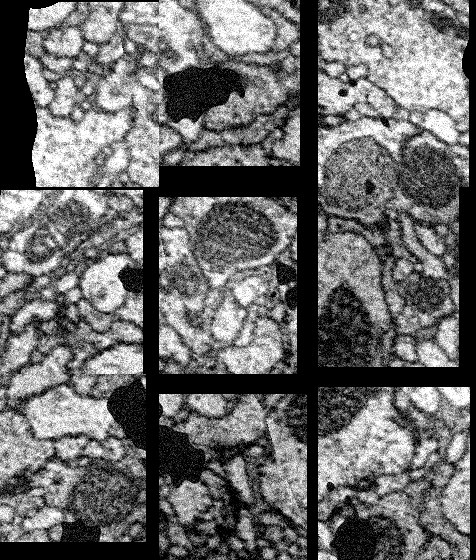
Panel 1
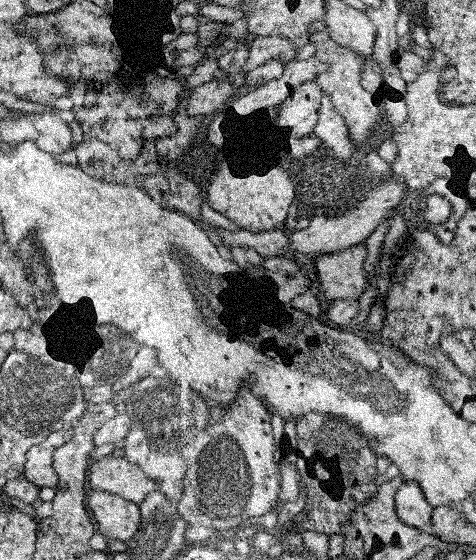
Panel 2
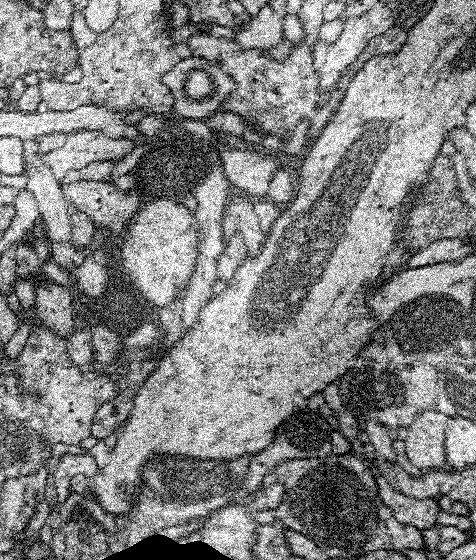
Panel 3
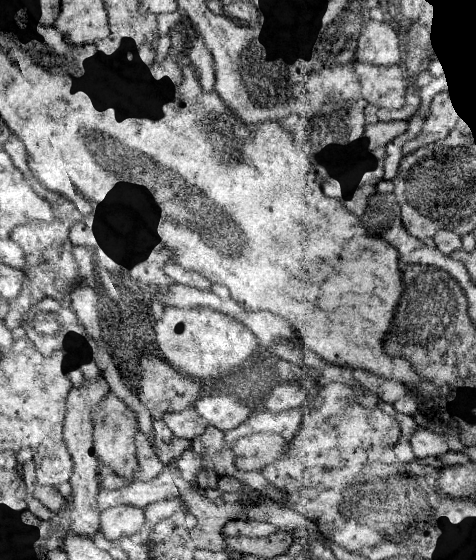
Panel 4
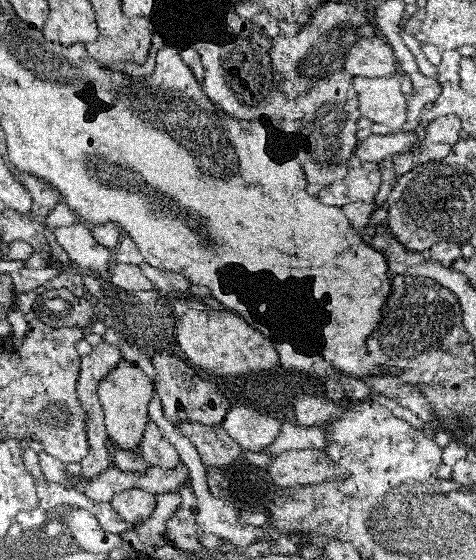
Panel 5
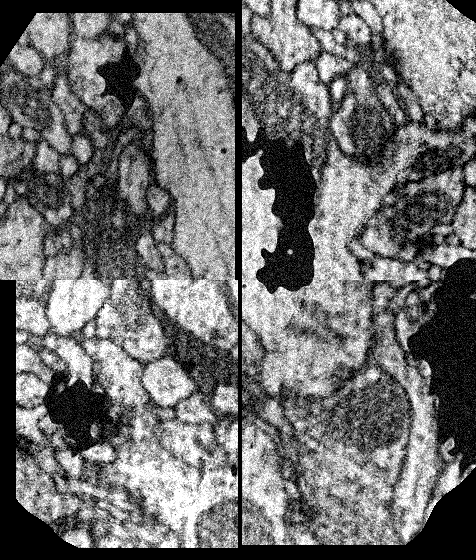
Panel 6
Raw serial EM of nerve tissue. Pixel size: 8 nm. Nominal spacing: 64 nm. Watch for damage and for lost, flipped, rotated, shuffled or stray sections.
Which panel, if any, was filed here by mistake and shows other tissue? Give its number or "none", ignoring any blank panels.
1

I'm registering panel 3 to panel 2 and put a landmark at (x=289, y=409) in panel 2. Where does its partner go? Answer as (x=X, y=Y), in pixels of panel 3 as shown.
(x=374, y=254)

